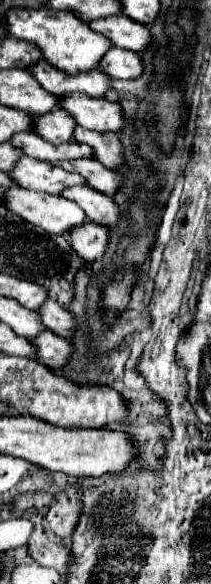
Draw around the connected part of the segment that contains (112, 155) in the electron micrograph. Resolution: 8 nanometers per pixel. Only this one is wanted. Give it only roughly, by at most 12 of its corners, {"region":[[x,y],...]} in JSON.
{"region":[[74,129],[74,141],[92,147],[92,159],[104,167],[122,165],[116,133]]}

